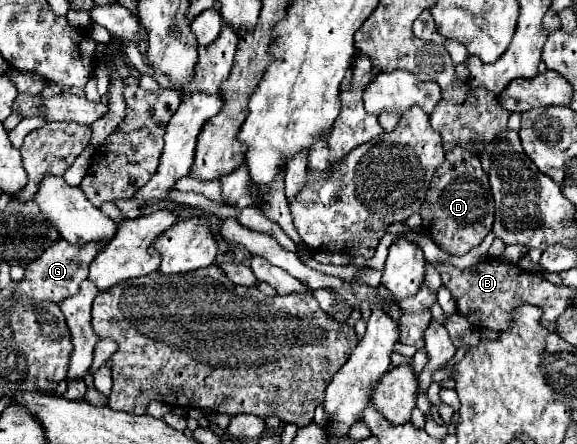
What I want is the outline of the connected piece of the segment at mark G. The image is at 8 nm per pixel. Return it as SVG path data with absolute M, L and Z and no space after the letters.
M60 239L50 249L46 249L46 253L42 253L40 259L32 261L26 267L26 277L18 283L16 293L24 293L32 301L48 299L48 301L60 303L62 299L72 297L72 295L78 293L80 283L88 277L88 267L90 267L90 261L94 261L96 253L98 253L98 247L92 245L92 243L76 247L76 245L70 245L68 241Z

